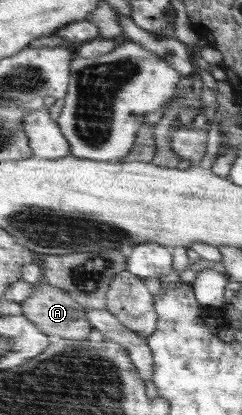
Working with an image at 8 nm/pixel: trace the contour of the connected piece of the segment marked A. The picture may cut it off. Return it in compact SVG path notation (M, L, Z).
M45 282L39 283L33 294L21 302L23 316L39 326L40 330L51 337L83 341L89 339L92 326L86 318L86 310L81 303L72 298L66 291Z

